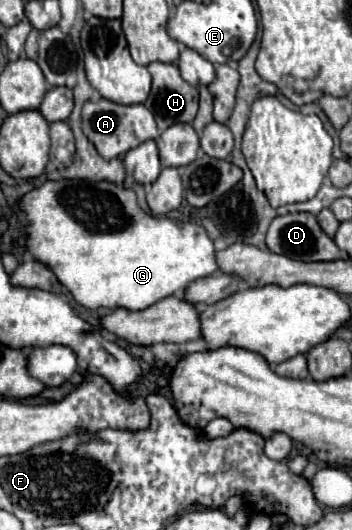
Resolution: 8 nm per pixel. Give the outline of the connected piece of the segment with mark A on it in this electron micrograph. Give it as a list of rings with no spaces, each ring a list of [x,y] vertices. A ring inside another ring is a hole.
[[[100,99],[96,103],[94,101],[84,103],[82,131],[104,159],[114,159],[114,157],[126,155],[130,149],[138,147],[140,143],[158,137],[154,115],[144,105],[118,105],[108,99]]]

